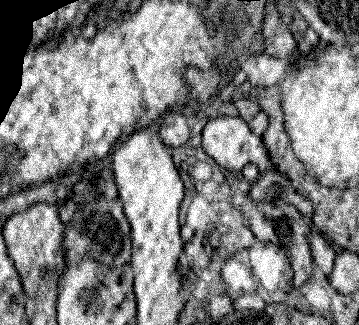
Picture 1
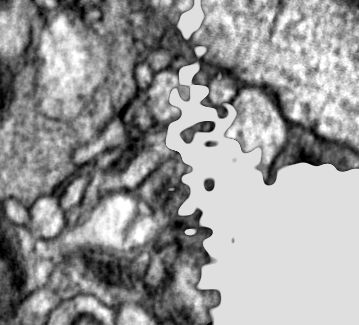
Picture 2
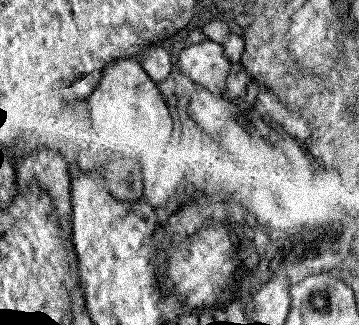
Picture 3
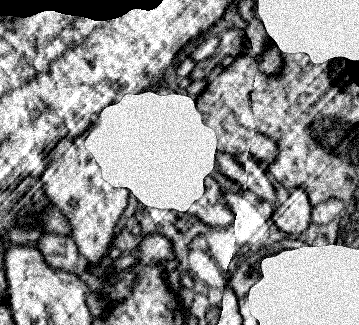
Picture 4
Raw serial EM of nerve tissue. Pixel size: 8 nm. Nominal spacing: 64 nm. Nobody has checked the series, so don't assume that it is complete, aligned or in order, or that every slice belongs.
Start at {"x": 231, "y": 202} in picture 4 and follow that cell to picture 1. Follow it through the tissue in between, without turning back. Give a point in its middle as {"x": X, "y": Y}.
{"x": 325, "y": 256}

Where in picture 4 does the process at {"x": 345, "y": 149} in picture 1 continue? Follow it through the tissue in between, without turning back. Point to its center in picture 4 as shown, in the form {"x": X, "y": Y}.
{"x": 271, "y": 63}

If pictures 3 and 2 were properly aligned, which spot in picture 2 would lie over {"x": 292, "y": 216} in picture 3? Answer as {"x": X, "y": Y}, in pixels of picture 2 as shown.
{"x": 112, "y": 238}

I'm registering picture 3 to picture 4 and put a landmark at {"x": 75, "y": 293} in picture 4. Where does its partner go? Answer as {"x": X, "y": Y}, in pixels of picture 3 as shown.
{"x": 138, "y": 224}

